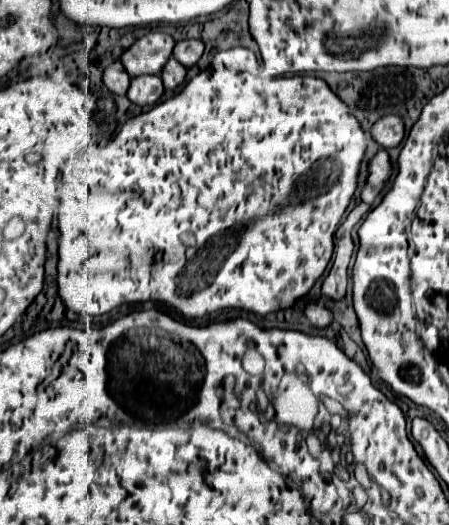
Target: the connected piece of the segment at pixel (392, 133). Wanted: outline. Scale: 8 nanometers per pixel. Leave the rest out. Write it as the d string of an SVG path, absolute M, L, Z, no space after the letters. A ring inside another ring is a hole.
M383 116L373 124L371 136L383 148L395 148L401 144L401 140L405 136L403 120L399 116Z

